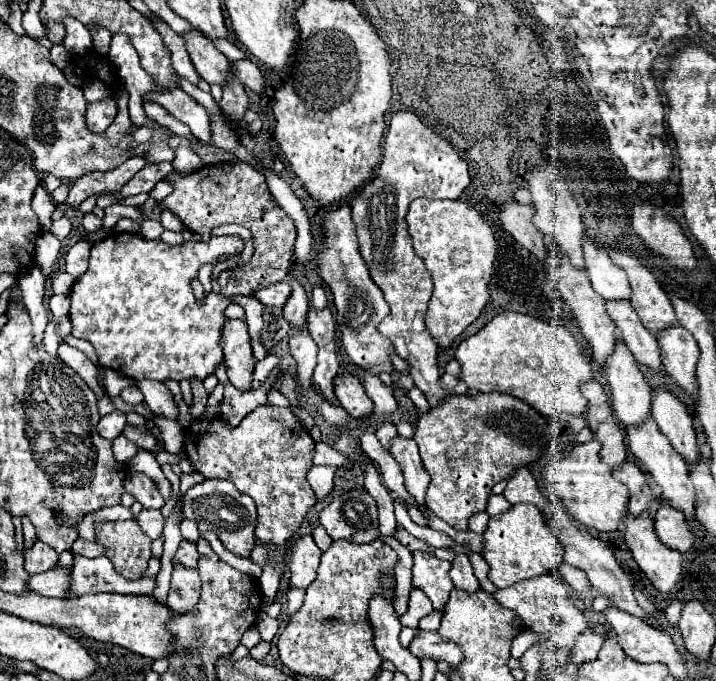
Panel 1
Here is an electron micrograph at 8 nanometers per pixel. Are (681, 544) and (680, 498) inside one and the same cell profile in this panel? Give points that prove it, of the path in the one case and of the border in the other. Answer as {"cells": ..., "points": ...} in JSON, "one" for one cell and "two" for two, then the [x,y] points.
{"cells":"two","points":[[661,504],[667,504],[668,506],[671,506],[673,509],[681,511],[682,514],[685,514],[686,522],[690,525],[690,528],[695,529]]}

